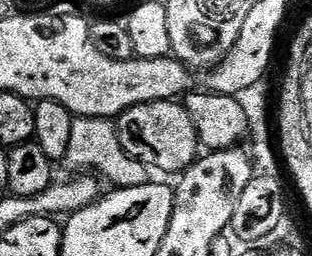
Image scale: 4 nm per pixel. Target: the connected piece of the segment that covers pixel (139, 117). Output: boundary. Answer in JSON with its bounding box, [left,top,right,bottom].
[115,101,199,173]

